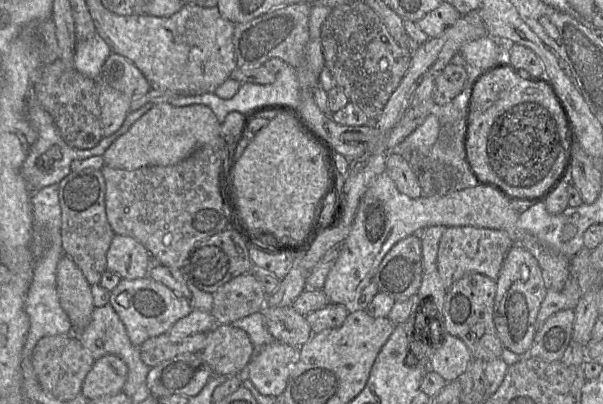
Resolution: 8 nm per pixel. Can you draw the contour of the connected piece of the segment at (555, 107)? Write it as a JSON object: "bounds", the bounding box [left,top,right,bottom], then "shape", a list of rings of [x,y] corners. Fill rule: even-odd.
{"bounds":[466,68,566,196],"shape":[[[509,68],[496,69],[480,79],[474,88],[471,108],[467,120],[467,141],[466,151],[468,161],[479,178],[486,182],[498,186],[500,189],[513,195],[533,196],[543,192],[543,190],[562,173],[564,166],[564,154],[566,149],[566,122],[562,110],[562,105],[546,84],[541,82],[531,82],[524,80],[514,74]],[[524,103],[537,103],[548,110],[556,122],[558,134],[561,141],[561,151],[548,175],[539,183],[528,188],[511,187],[503,182],[493,171],[487,155],[487,141],[492,125],[495,120],[512,107]]]}

